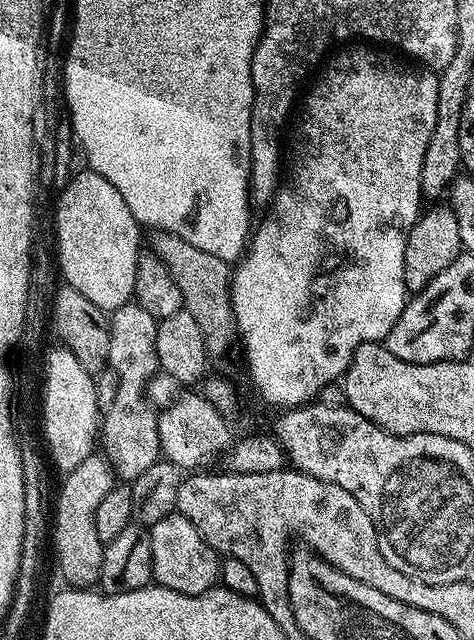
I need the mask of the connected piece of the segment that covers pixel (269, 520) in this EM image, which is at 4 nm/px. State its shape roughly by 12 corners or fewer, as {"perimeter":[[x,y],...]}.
{"perimeter":[[300,470],[193,472],[176,513],[243,560],[289,578],[289,537],[332,565],[363,508]]}

